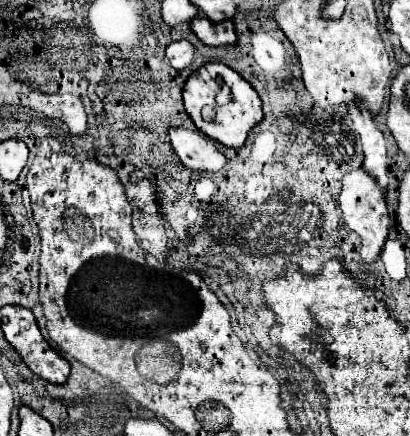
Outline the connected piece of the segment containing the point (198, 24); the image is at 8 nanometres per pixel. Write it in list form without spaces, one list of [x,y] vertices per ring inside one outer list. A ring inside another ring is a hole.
[[[194,17],[190,21],[190,29],[196,33],[196,37],[204,45],[220,47],[220,45],[230,45],[236,43],[236,33],[234,33],[234,23],[232,21],[208,21],[206,17]]]

